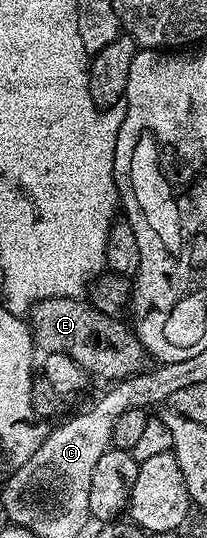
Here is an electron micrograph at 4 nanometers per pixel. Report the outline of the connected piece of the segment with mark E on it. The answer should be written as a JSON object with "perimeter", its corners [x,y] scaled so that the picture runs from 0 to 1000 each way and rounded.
{"perimeter":[[[290,550],[261,556],[193,558],[145,572],[135,584],[145,619],[164,626],[169,639],[198,651],[208,645],[208,654],[329,656],[329,664],[348,664],[348,671],[367,671],[367,678],[386,678],[401,690],[440,699],[478,697],[493,704],[531,704],[527,708],[614,704],[710,688],[715,682],[705,645],[647,625],[643,613],[604,599],[594,599],[599,602],[589,599],[585,591],[483,582],[483,574],[464,574],[449,563],[396,552]]]}

